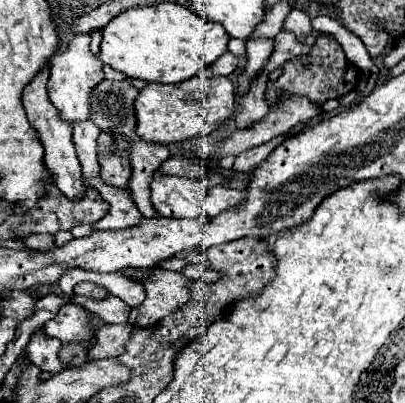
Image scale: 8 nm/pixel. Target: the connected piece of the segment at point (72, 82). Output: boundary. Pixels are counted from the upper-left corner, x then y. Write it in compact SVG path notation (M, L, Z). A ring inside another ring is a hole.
M78 34L68 42L66 52L52 58L52 70L50 70L50 80L48 80L48 96L50 96L52 104L62 112L62 118L68 120L70 124L74 124L76 120L90 118L88 94L90 94L92 86L96 86L104 78L104 72L102 72L104 64L88 48L88 42L90 42L90 34Z

